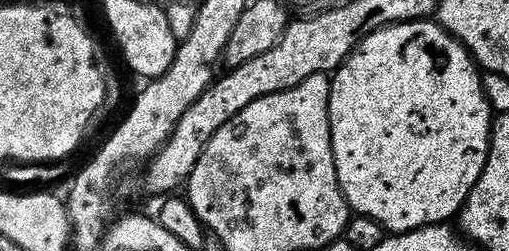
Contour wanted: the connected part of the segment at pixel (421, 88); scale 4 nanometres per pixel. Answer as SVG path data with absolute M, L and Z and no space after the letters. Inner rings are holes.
M434 19L403 20L399 24L390 24L378 28L364 36L357 47L344 58L342 64L331 76L331 93L329 94L329 126L331 127L331 145L333 162L337 170L339 189L347 200L347 207L352 213L373 218L388 233L411 232L427 224L442 224L450 221L467 201L469 190L477 182L481 170L487 161L487 151L491 141L491 121L493 111L486 94L482 90L482 75L471 53L449 35Z

